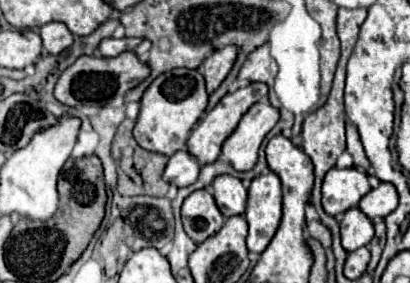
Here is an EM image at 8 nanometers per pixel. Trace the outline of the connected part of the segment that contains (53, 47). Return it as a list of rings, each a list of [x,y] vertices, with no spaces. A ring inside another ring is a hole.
[[[58,22],[44,24],[38,30],[38,34],[40,34],[42,46],[48,54],[60,54],[62,50],[66,50],[72,44],[72,32],[64,24],[58,24]]]

